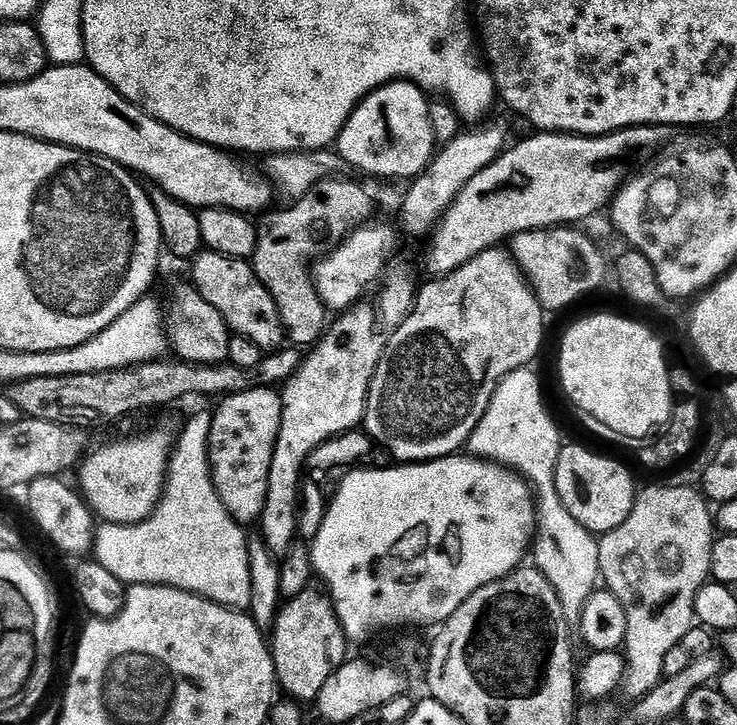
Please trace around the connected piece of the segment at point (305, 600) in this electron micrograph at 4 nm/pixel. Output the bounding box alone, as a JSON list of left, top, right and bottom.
[270,586,350,702]

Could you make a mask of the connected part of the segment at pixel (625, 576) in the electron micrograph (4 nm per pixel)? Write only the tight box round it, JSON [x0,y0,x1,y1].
[599,484,718,694]

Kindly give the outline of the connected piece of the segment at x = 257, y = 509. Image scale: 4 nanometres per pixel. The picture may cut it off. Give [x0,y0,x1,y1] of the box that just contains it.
[210,387,284,526]

